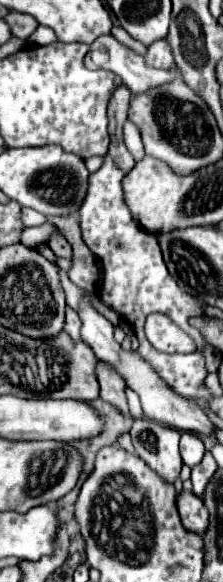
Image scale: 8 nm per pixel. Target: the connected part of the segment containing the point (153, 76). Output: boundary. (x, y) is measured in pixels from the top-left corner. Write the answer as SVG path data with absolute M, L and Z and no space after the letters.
M100 36L90 44L86 56L86 68L90 70L110 70L118 74L132 90L132 94L148 92L150 88L168 84L178 78L176 70L158 70L144 62L144 56L138 56L128 46L120 44L114 36Z

